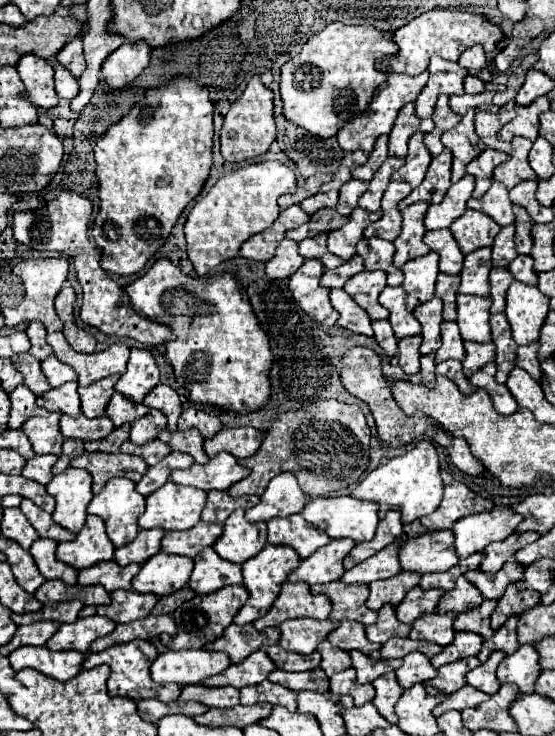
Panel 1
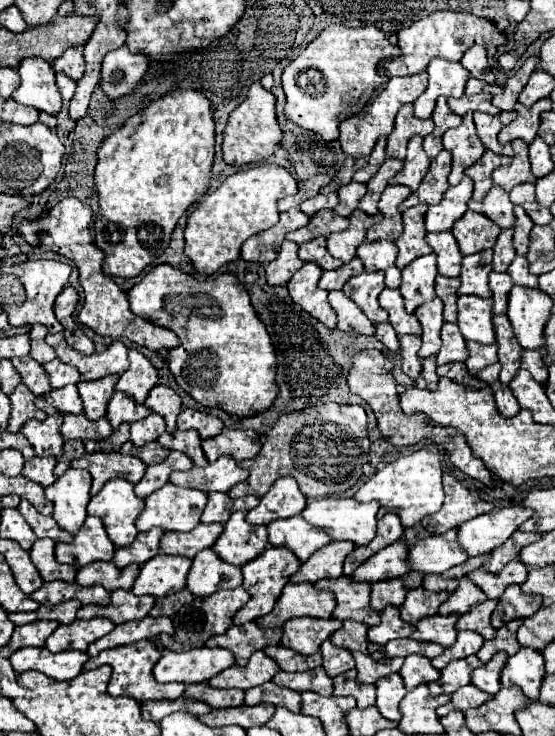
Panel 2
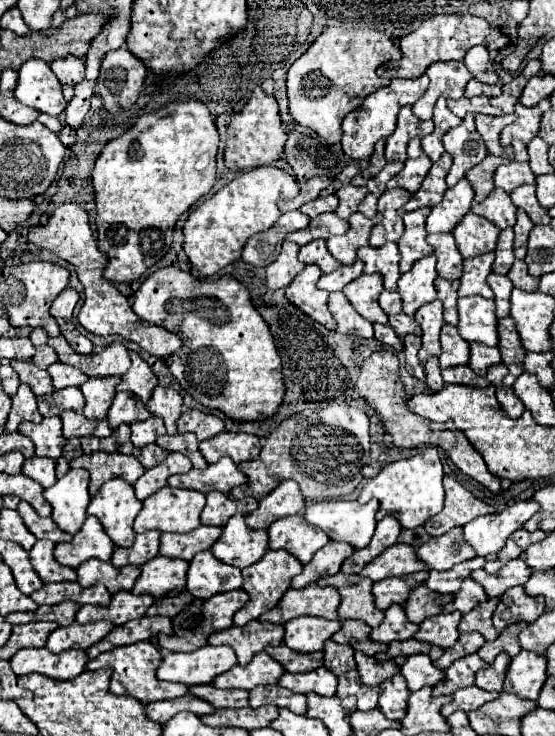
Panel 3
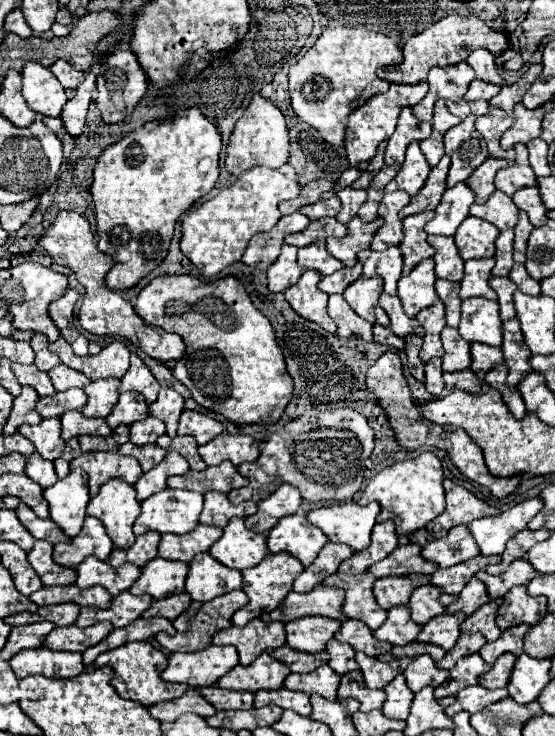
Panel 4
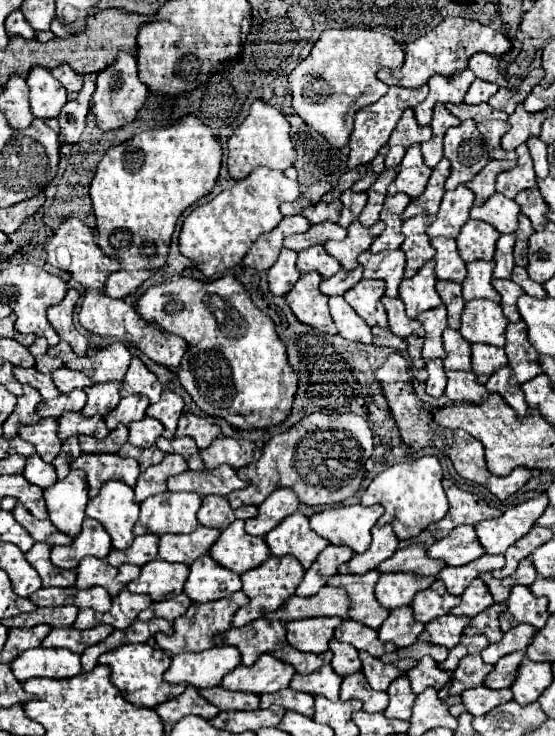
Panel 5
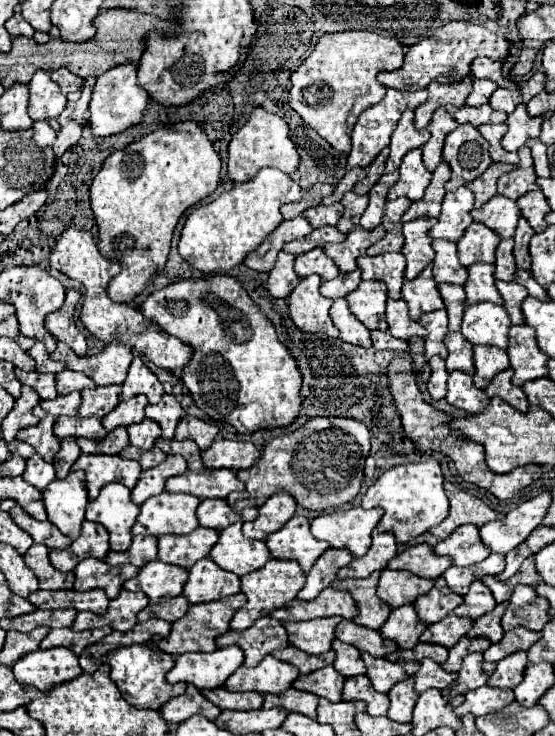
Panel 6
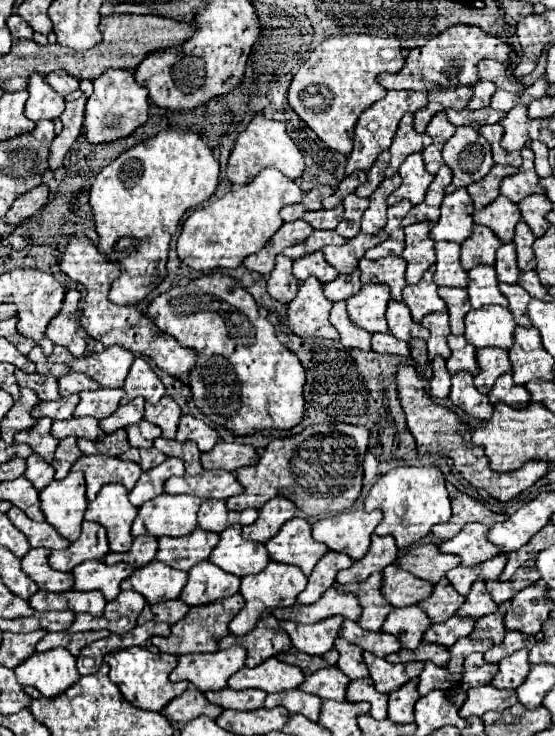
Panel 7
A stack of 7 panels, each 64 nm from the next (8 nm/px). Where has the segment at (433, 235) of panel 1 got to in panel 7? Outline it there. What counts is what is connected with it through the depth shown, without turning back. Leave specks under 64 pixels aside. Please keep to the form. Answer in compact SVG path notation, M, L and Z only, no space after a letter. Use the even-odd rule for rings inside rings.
M436 242L436 272L434 282L438 286L448 288L466 288L468 286L468 274L460 266L460 244L454 242Z

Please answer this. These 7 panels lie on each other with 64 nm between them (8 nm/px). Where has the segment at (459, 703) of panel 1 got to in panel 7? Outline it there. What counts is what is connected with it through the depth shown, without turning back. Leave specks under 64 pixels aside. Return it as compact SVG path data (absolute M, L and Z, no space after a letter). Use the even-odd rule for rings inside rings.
M494 686L470 688L464 706L460 708L460 716L482 716L488 710L506 710L518 702L514 690L498 690Z

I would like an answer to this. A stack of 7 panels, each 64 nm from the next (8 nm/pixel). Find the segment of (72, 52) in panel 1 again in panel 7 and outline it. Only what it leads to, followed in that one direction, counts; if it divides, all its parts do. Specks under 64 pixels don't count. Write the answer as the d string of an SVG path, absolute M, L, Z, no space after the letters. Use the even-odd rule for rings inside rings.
M64 70L50 72L50 74L46 76L46 80L48 80L48 84L52 86L52 90L54 90L54 92L58 92L60 96L68 96L70 92L78 90L78 84L80 84L80 80L76 80L74 76L66 74Z

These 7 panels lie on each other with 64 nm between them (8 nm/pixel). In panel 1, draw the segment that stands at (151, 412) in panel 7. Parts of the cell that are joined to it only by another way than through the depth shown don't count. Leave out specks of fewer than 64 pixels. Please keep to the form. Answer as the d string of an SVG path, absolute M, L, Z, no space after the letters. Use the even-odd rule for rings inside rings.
M158 384L154 390L150 390L150 394L144 398L144 404L150 408L160 410L166 418L168 418L168 430L174 432L176 430L176 422L178 416L182 412L182 404L178 398L178 392L172 390L170 386Z

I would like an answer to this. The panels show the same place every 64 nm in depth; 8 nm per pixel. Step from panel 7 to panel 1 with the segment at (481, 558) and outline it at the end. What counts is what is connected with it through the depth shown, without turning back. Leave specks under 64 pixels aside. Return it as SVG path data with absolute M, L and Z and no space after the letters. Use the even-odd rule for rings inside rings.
M438 530L406 540L400 550L402 570L412 570L418 574L444 572L458 562L460 558L454 550L452 530Z

